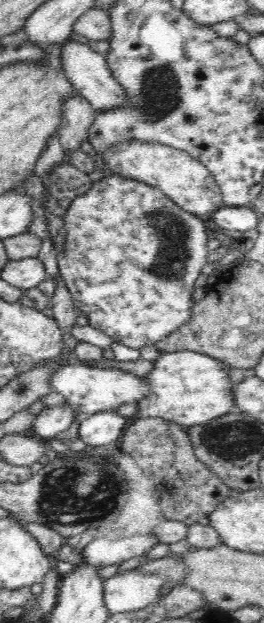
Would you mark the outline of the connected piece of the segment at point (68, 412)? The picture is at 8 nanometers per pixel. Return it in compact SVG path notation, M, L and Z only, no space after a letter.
M66 402L57 407L43 409L34 420L32 429L36 432L36 438L47 441L65 432L74 420L76 410L73 410Z

